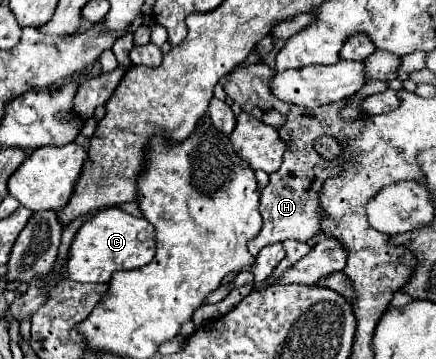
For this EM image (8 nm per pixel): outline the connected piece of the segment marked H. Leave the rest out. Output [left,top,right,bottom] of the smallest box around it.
[249,102,369,256]

